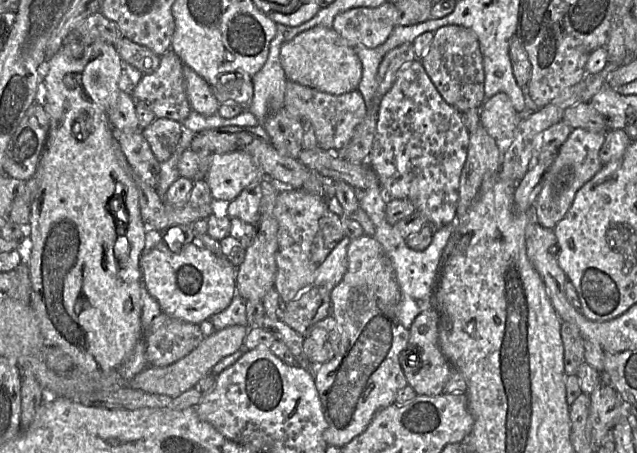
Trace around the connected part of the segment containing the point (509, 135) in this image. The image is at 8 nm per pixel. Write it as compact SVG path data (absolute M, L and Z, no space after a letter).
M499 92L484 101L480 108L480 125L496 140L501 154L515 136L521 114L514 108L507 94Z

